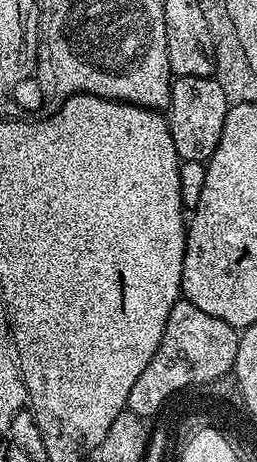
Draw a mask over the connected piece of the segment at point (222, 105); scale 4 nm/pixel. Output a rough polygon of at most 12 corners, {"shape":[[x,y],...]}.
{"shape":[[214,76],[171,83],[179,161],[205,162],[230,105]]}

